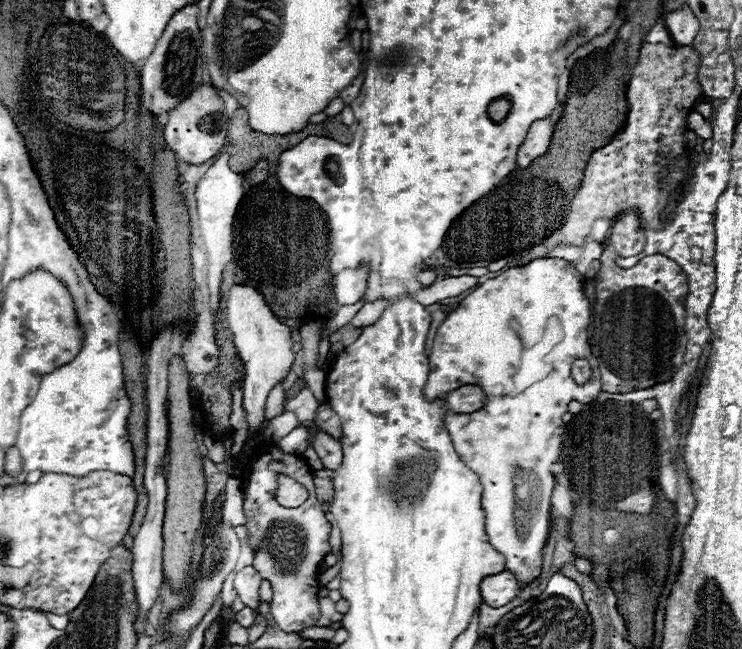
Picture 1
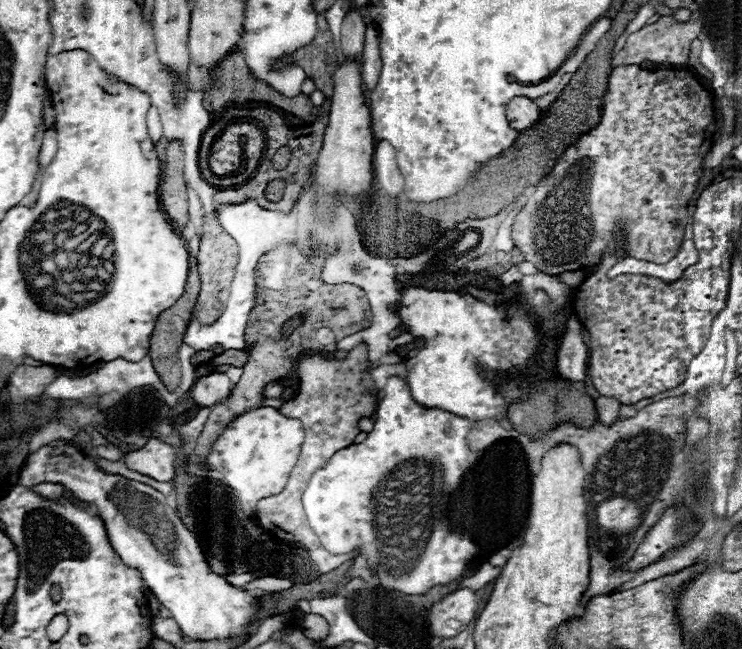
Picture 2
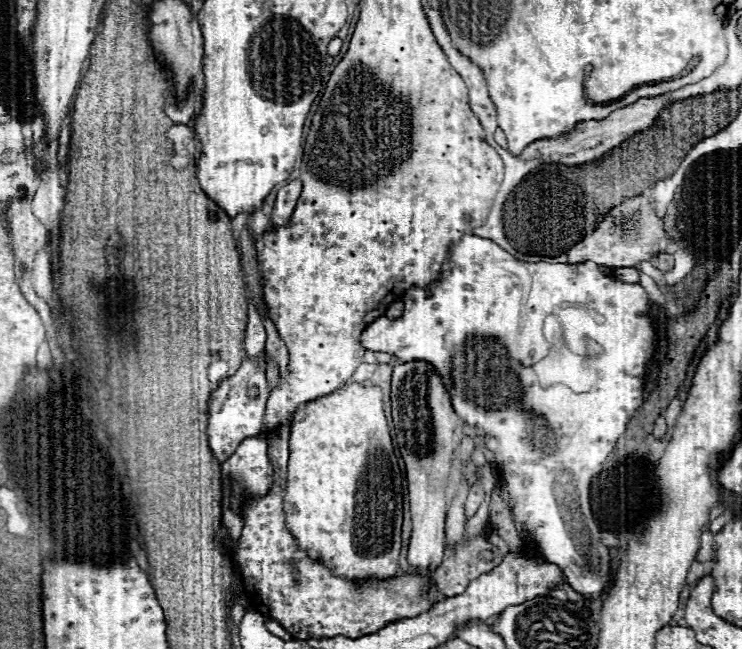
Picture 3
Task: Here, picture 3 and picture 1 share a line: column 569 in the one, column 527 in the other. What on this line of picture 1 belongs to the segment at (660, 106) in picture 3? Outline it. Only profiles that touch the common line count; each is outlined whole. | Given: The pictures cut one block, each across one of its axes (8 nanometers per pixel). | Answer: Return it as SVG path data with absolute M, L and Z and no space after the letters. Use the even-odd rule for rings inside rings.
M538 120L538 122L534 122L530 126L528 134L526 134L526 140L518 148L516 164L518 166L528 166L534 158L542 156L548 150L548 146L550 146L552 130L554 130L554 126L550 124L550 120Z

